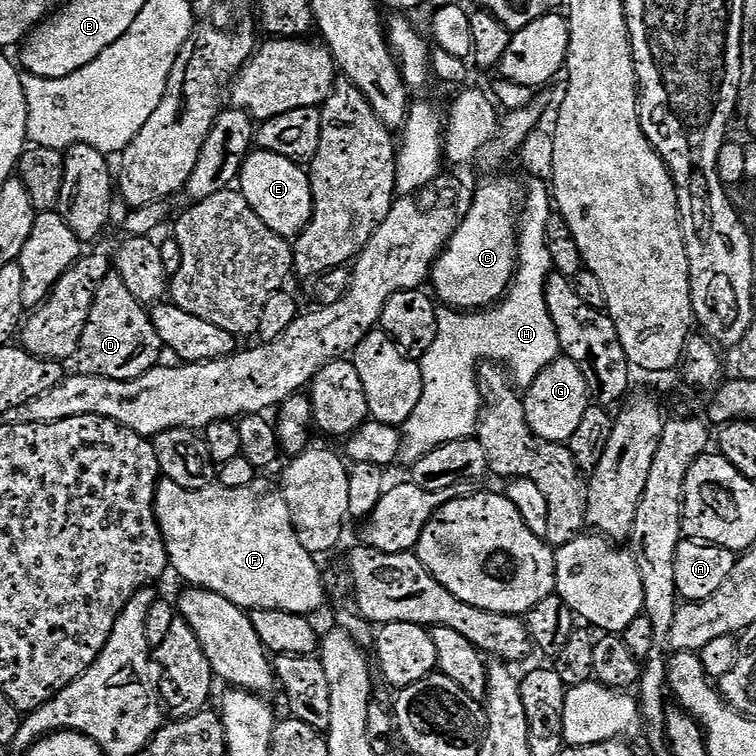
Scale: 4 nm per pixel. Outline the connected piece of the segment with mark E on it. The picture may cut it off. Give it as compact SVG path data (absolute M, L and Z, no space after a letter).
M253 150L244 157L244 165L240 167L240 179L238 181L238 190L250 202L254 214L274 230L274 234L285 238L295 238L308 227L312 220L312 181L309 173L304 172L297 161L290 158L282 158L282 154L270 154L263 150Z

